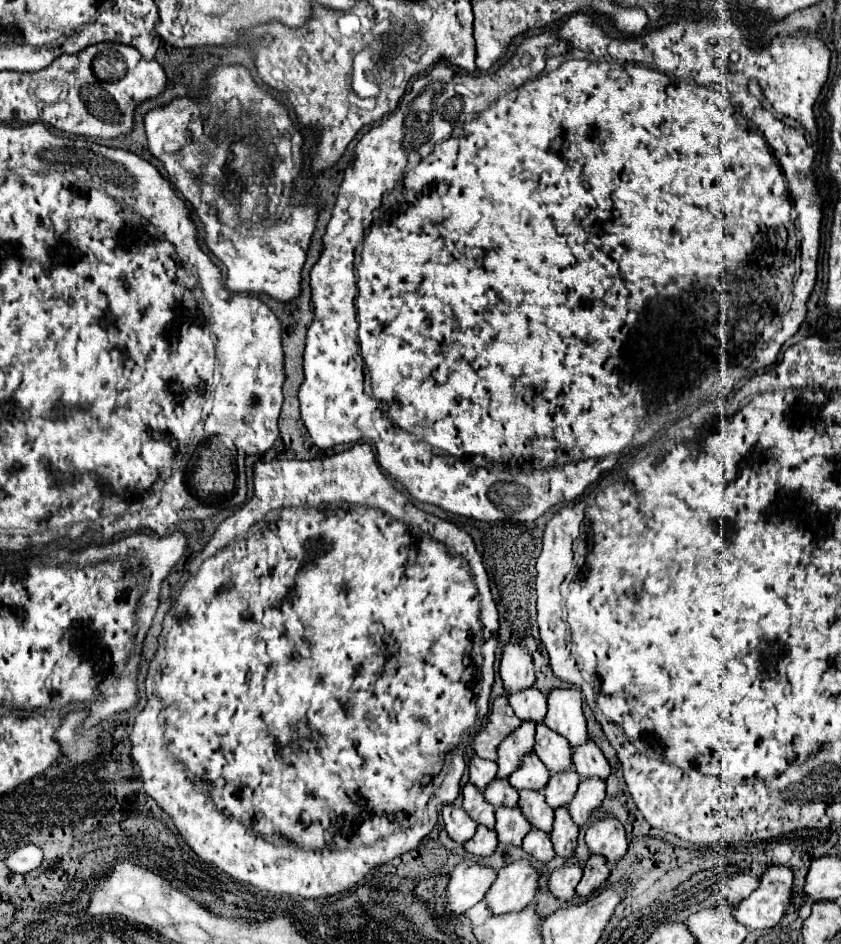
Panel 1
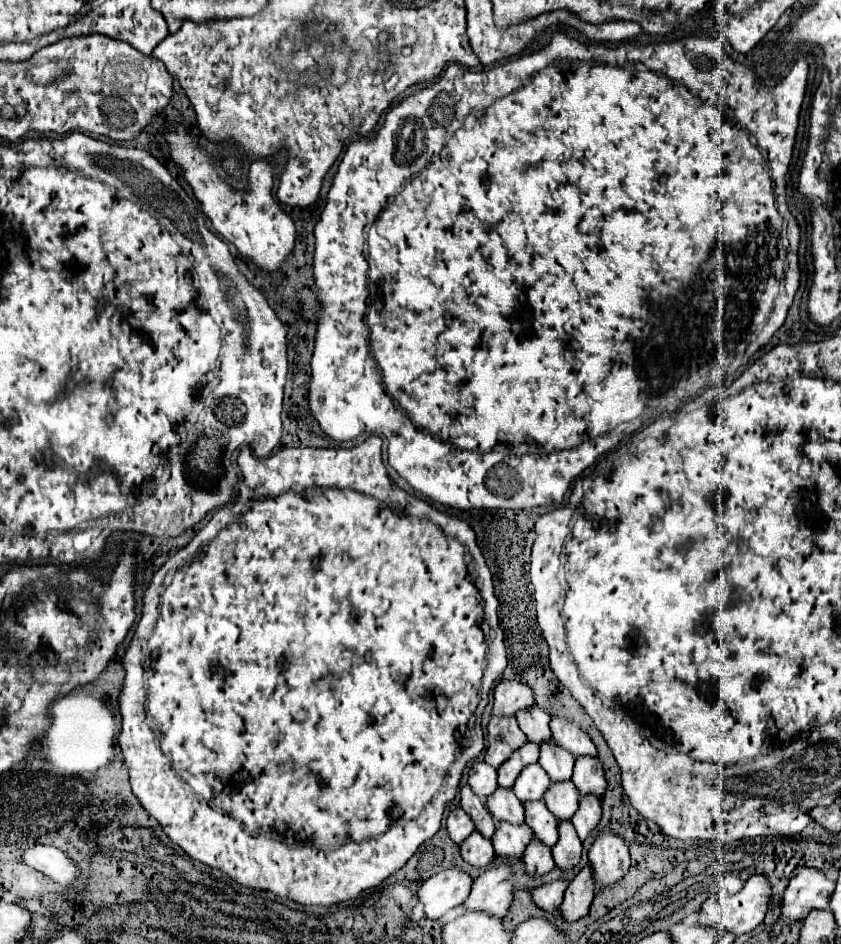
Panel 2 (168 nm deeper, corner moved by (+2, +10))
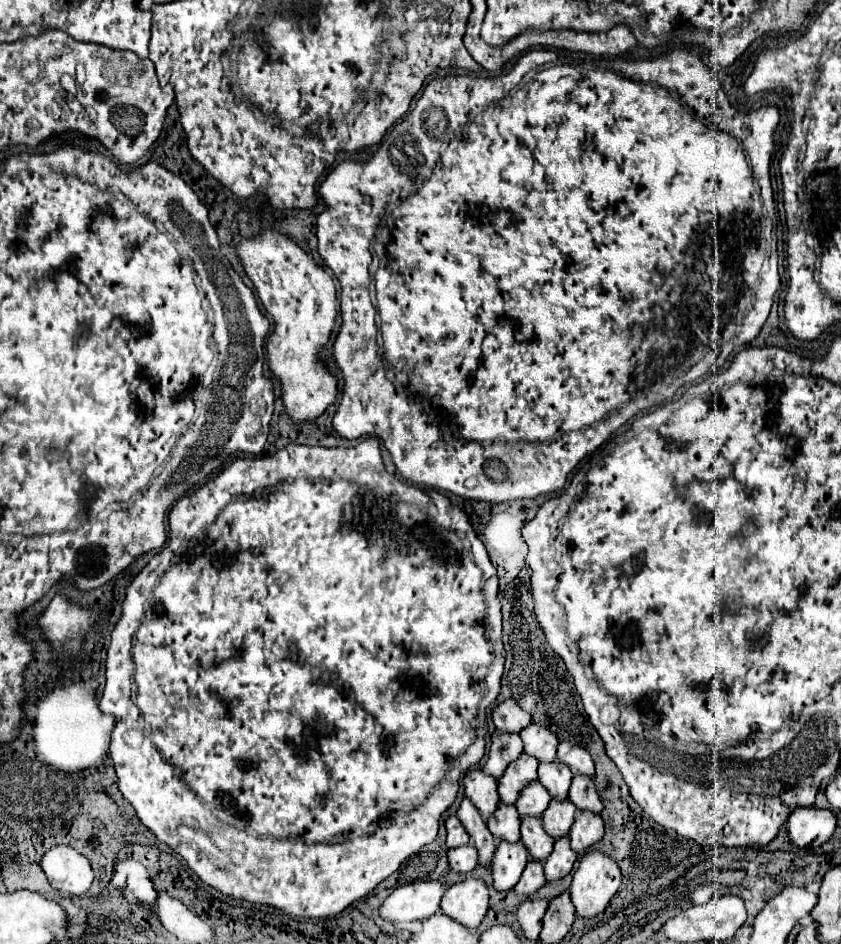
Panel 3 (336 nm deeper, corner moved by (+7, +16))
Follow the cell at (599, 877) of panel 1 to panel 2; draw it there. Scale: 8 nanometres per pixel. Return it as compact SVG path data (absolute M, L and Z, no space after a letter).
M586 864L574 880L568 884L564 892L564 902L562 902L562 916L566 920L580 920L582 916L588 914L588 906L594 898L594 874L590 870L590 864Z

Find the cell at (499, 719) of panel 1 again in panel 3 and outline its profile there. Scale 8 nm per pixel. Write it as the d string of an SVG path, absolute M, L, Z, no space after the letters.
M495 732L491 736L491 748L483 772L499 780L505 774L505 768L521 754L523 754L523 740L519 738L519 734Z

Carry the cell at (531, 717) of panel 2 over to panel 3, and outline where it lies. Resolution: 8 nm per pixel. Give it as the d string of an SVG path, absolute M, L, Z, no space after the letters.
M531 724L521 732L525 742L525 754L537 758L539 762L555 762L557 760L557 744L559 738L553 736L543 724Z

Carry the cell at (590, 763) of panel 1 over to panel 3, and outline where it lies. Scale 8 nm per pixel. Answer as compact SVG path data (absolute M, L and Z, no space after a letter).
M577 774L573 778L571 790L569 790L569 800L577 806L577 810L587 810L587 812L593 812L593 814L601 814L603 804L597 796L593 780L589 780L587 776Z

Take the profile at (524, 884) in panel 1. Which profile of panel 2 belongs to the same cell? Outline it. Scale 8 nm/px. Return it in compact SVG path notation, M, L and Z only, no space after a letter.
M510 864L488 868L472 884L472 892L464 906L468 910L486 910L492 916L504 918L514 900L514 870Z

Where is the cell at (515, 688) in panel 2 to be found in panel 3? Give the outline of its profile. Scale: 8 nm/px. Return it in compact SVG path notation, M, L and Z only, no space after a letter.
M503 700L503 704L493 708L493 724L499 732L521 732L531 724L531 716L515 700Z

